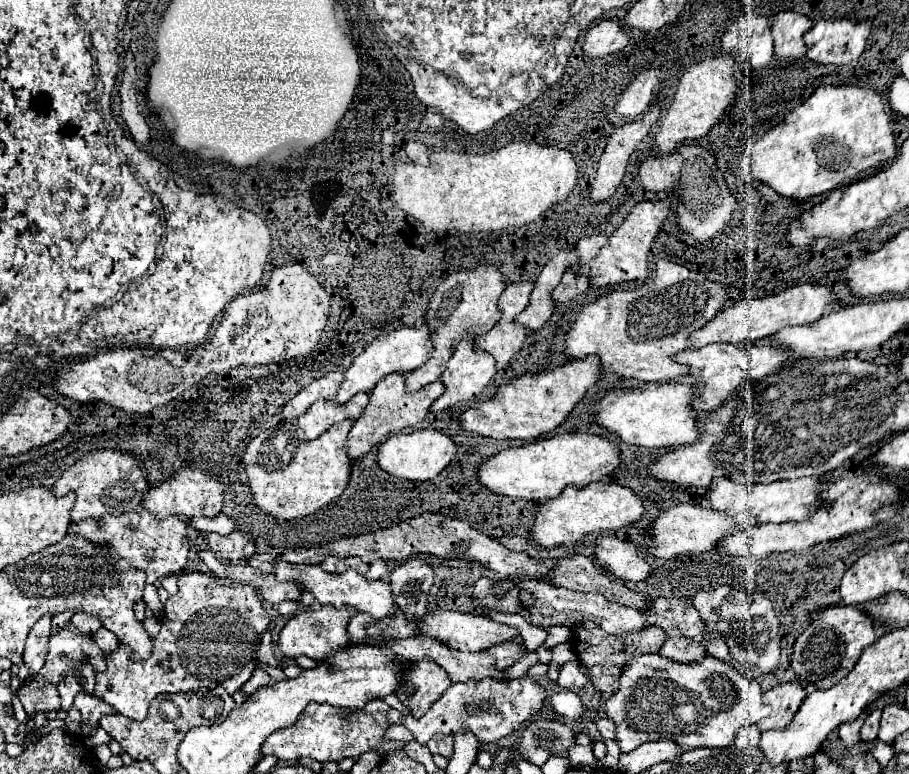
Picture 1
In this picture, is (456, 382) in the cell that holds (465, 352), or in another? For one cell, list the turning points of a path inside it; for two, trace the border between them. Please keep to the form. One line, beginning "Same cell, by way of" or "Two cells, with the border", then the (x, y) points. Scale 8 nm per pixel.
Same cell, by way of (464, 367)

